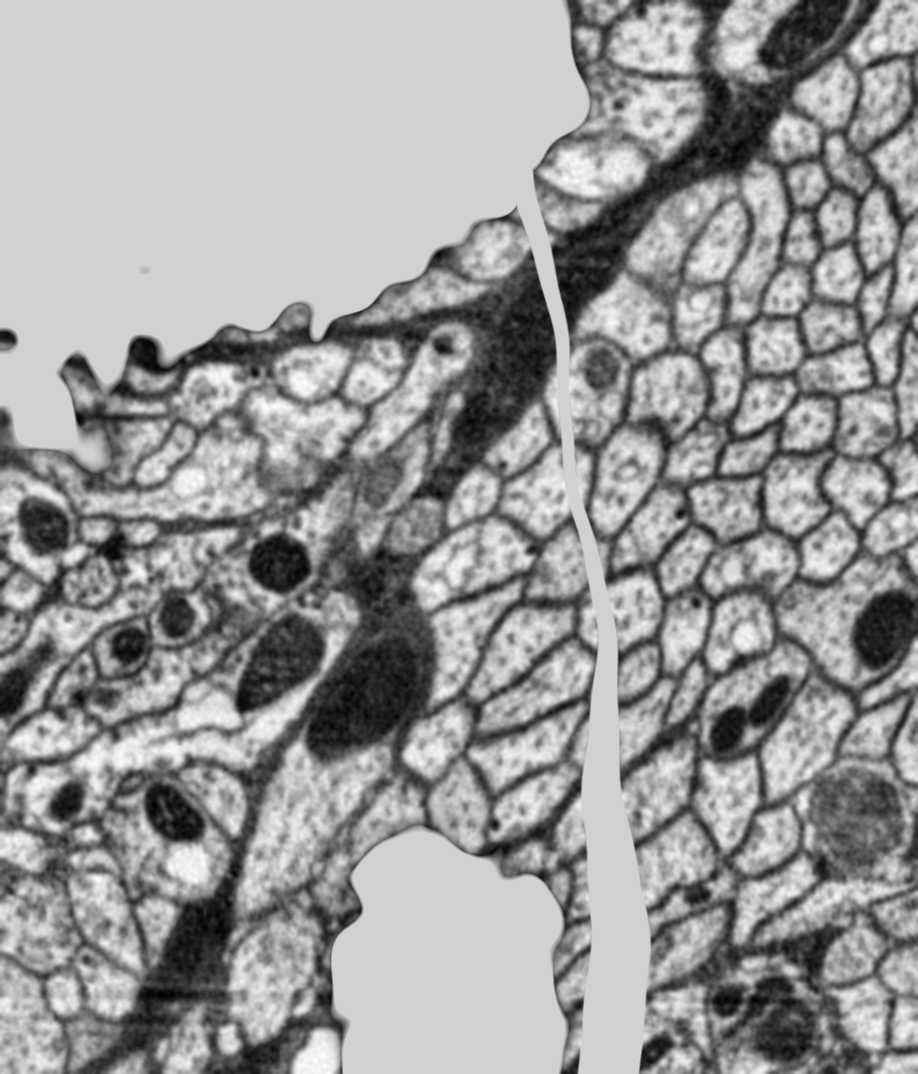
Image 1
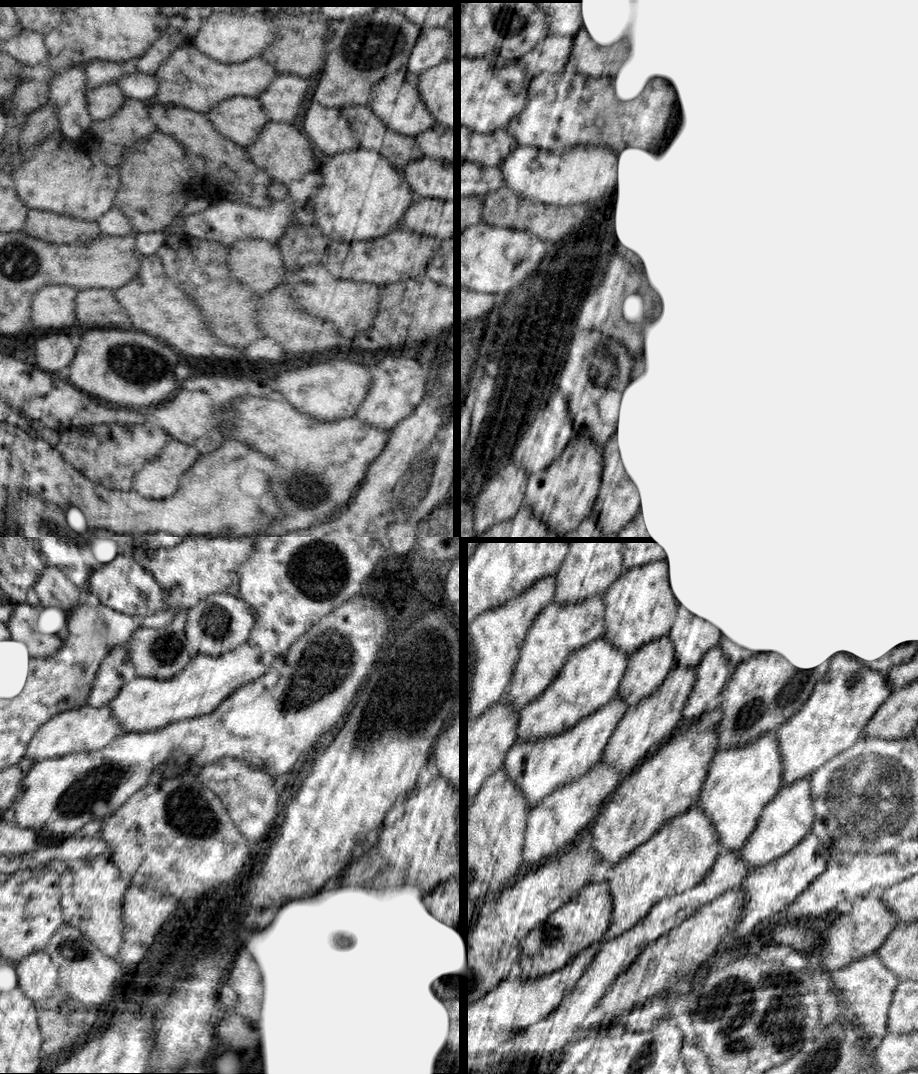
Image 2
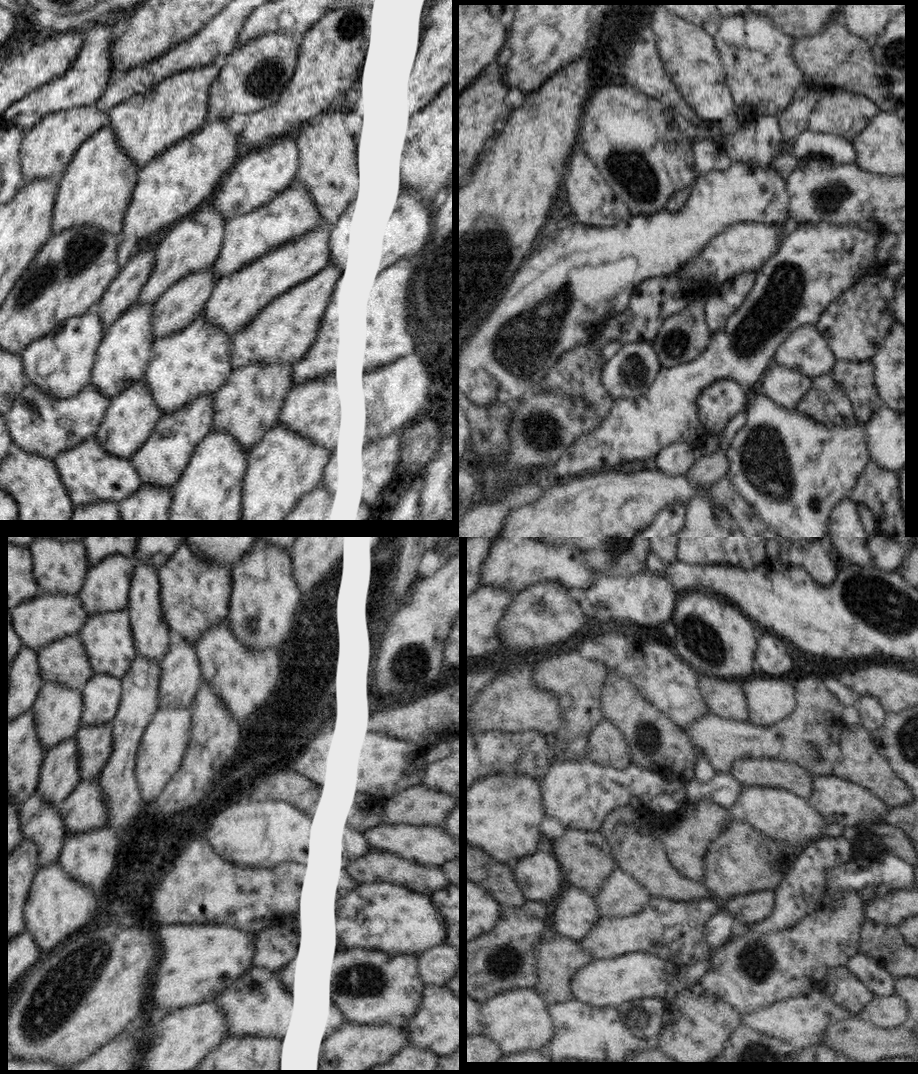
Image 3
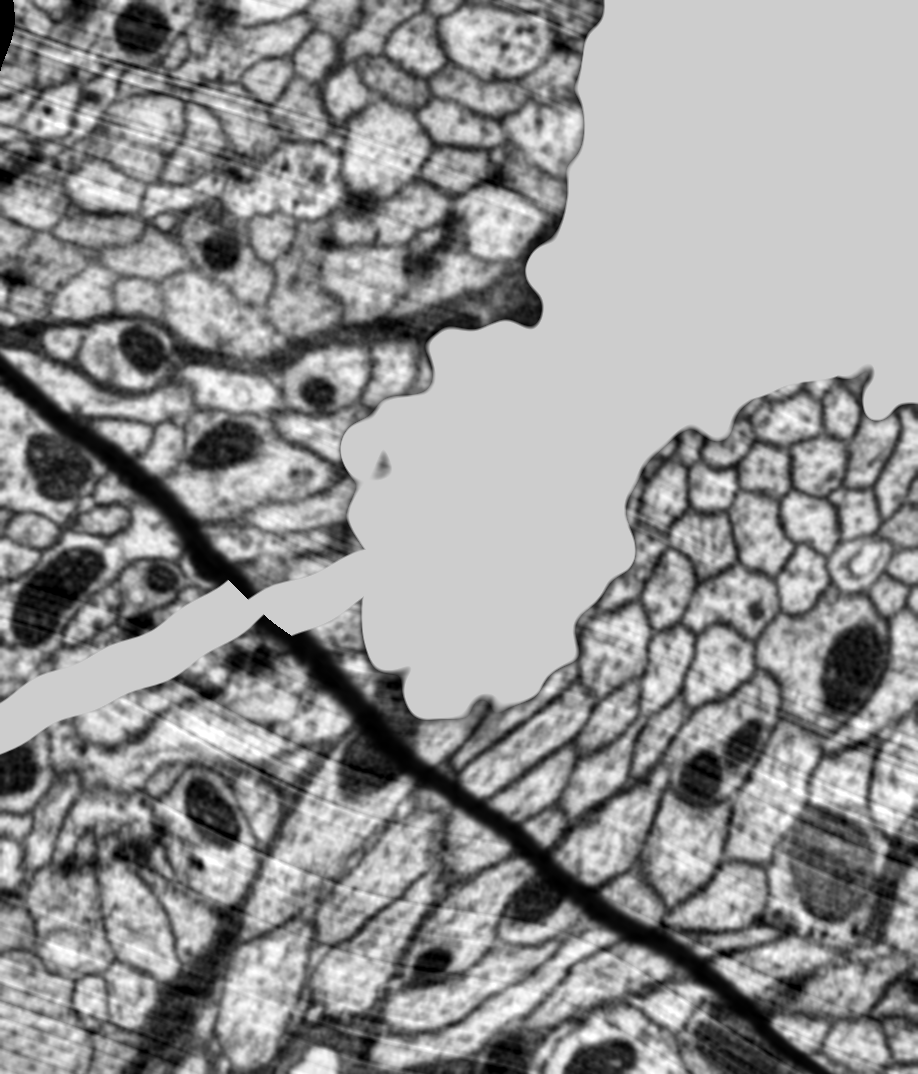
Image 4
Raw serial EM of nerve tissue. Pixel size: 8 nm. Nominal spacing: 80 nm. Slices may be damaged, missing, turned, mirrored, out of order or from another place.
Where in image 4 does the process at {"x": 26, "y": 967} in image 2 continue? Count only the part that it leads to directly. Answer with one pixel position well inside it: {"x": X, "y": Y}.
{"x": 91, "y": 1000}

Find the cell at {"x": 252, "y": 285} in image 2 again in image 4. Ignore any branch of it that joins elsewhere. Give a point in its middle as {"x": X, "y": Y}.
{"x": 272, "y": 236}

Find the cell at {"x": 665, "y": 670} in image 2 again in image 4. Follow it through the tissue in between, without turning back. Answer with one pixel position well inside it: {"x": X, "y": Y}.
{"x": 608, "y": 721}

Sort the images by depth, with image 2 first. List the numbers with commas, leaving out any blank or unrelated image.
2, 1, 3, 4

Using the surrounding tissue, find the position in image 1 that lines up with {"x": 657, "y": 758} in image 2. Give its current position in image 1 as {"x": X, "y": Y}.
{"x": 658, "y": 749}

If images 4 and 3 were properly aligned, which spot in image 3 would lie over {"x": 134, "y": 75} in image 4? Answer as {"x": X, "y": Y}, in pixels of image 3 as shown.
{"x": 758, "y": 914}

